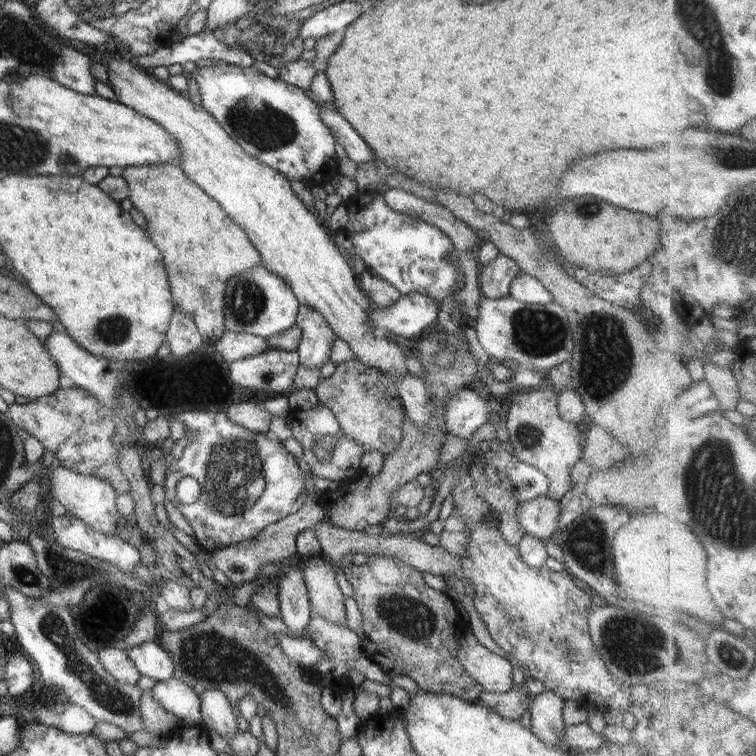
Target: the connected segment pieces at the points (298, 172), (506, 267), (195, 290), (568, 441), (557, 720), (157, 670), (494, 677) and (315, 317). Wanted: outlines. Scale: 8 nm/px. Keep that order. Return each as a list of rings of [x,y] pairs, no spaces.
[[[226,63],[198,67],[188,76],[198,84],[202,109],[214,117],[248,155],[276,169],[288,180],[300,180],[308,186],[322,187],[340,175],[334,137],[320,120],[321,102],[312,101],[302,88],[287,84],[280,78],[270,78],[254,67],[241,68]]]
[[[499,254],[489,265],[479,264],[478,282],[484,297],[502,298],[509,295],[510,283],[522,274],[518,263]]]
[[[174,163],[149,164],[122,167],[122,177],[128,183],[128,196],[146,220],[145,231],[162,250],[168,280],[170,280],[173,303],[195,322],[200,334],[210,348],[226,331],[225,290],[227,280],[239,272],[262,265],[261,256],[251,243],[246,231],[208,196],[186,173]]]
[[[545,386],[533,392],[525,389],[514,396],[506,416],[506,428],[509,430],[507,446],[522,462],[546,475],[549,485],[545,495],[563,502],[570,496],[576,496],[571,468],[582,459],[583,447],[578,424],[566,422],[559,415],[557,395],[552,388]]]
[[[546,689],[533,698],[529,707],[531,731],[542,742],[551,744],[553,748],[564,747],[561,734],[565,727],[563,709],[566,701],[557,693]]]
[[[157,640],[125,648],[128,658],[135,664],[141,675],[166,682],[174,674],[174,661],[170,653]]]
[[[467,630],[457,643],[459,661],[465,671],[478,681],[483,691],[494,692],[494,694],[511,691],[512,660],[491,652],[470,630]]]
[[[308,305],[299,306],[296,325],[301,330],[299,346],[296,350],[300,366],[321,368],[330,361],[337,334],[328,321]]]

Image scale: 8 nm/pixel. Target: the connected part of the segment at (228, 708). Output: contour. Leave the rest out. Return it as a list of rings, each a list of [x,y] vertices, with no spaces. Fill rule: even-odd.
[[[208,689],[199,696],[201,701],[201,720],[208,731],[214,731],[225,739],[239,732],[236,714],[224,693],[216,689]]]

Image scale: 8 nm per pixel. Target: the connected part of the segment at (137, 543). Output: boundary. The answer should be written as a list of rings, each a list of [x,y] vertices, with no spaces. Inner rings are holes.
[[[57,462],[48,474],[50,480],[50,494],[54,496],[54,500],[58,500],[68,513],[72,513],[76,518],[83,520],[89,527],[95,528],[97,531],[103,532],[110,536],[119,536],[127,543],[134,545],[138,550],[144,547],[145,536],[139,526],[126,521],[116,508],[116,489],[108,482],[100,480],[95,476],[86,476],[78,474],[78,472],[70,470]]]

